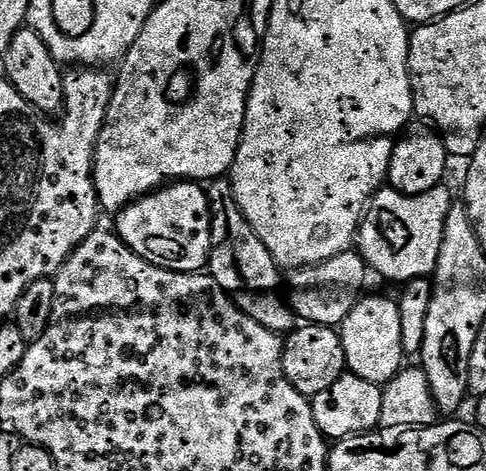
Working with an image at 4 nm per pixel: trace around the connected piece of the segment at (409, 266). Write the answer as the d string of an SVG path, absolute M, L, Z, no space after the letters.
M383 186L374 194L370 201L362 224L358 227L356 248L363 260L371 269L374 268L386 280L398 280L405 282L416 278L433 277L438 259L440 258L440 246L444 242L444 226L451 208L456 203L456 197L446 189L439 186L428 190L419 196L409 196L389 186Z

